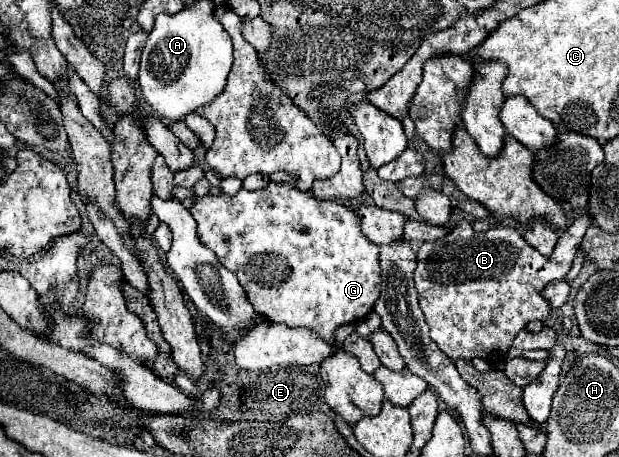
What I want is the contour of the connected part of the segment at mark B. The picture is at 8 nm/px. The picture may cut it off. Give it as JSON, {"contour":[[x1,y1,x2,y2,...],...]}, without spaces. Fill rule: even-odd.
{"contour":[[590,215,574,219,550,257,534,251,514,227,492,227,476,233,468,221,460,221,442,241,424,243,416,253,414,283,432,339,442,353,450,359,480,357,488,363,504,359,514,337,530,321,544,321,550,315,552,307,542,291,548,283,568,275,588,227]]}

